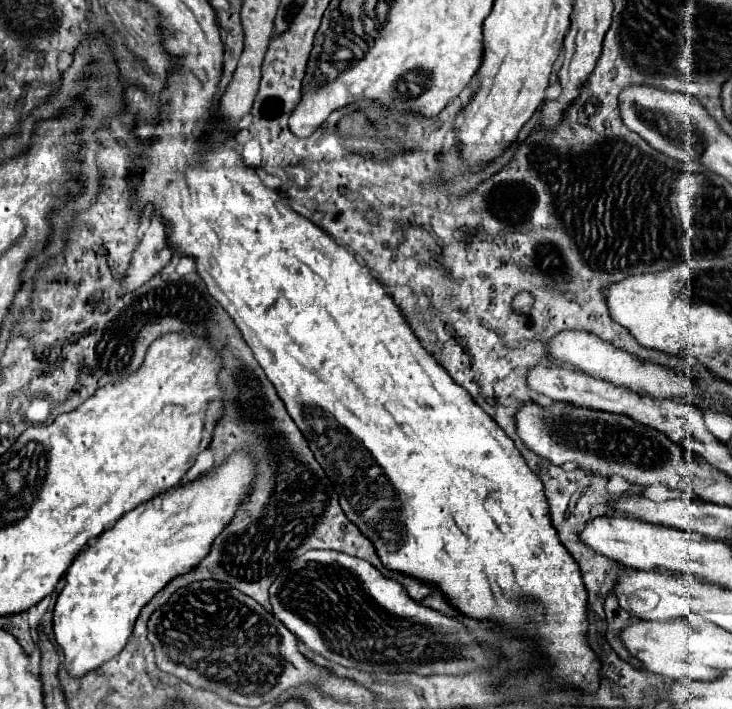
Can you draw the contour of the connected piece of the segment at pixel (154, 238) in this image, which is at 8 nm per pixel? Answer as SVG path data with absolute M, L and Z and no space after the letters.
M161 216L149 218L149 228L143 234L141 244L137 246L131 266L125 276L125 290L135 290L147 282L155 272L159 272L171 260L167 228Z

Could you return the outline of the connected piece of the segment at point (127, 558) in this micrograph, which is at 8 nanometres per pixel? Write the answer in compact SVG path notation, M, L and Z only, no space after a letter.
M235 452L229 462L223 462L211 476L195 482L177 486L171 494L163 496L163 504L157 508L149 500L139 508L127 512L115 526L105 530L93 546L83 548L65 572L67 584L57 596L53 608L53 634L63 652L63 666L71 678L83 678L87 672L99 668L101 664L115 658L127 644L133 624L141 608L175 576L189 572L193 566L207 556L211 540L225 528L225 524L235 516L235 508L243 502L253 480L255 464L245 452Z

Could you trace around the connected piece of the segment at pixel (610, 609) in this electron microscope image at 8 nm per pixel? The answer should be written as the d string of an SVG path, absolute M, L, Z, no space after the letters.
M609 594L607 596L607 600L605 600L605 604L603 604L603 608L605 608L605 616L607 616L607 640L609 640L609 644L611 644L611 648L623 658L623 660L627 660L627 662L631 662L635 668L643 668L633 656L629 656L627 654L627 650L623 648L623 644L621 644L621 640L619 640L619 630L621 628L625 628L627 624L629 624L629 620L631 620L631 616L617 604L617 600L615 600L615 596L613 594Z

